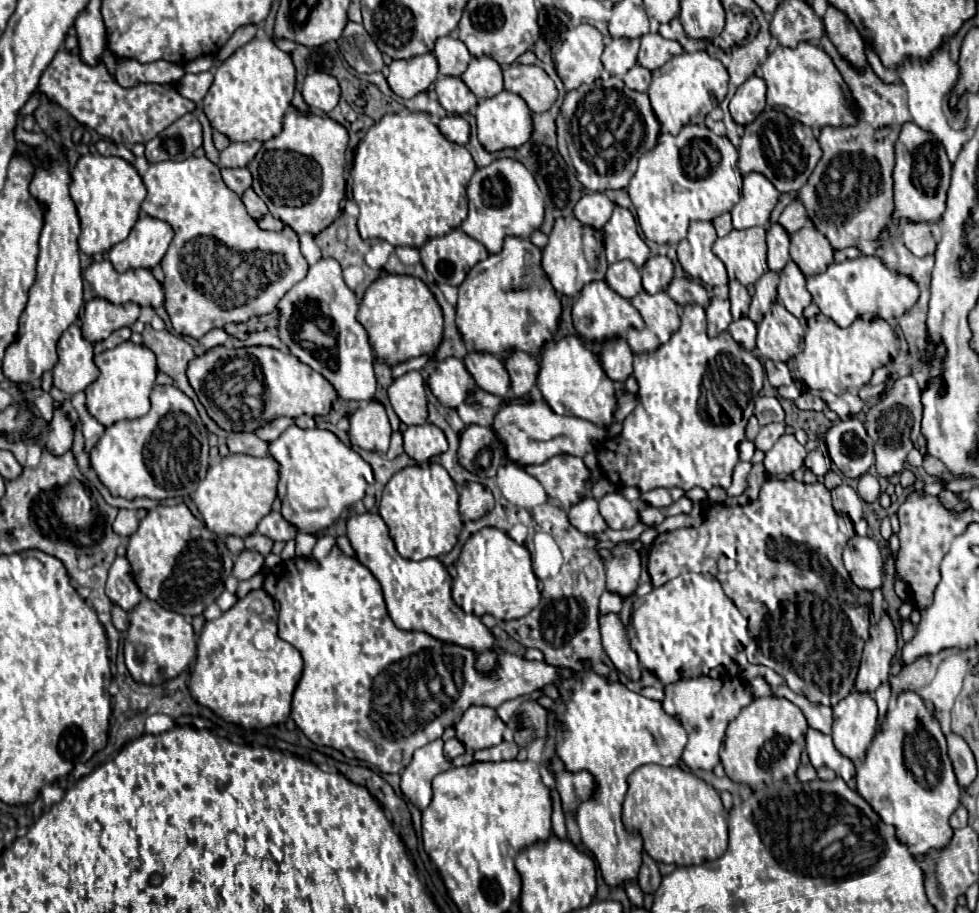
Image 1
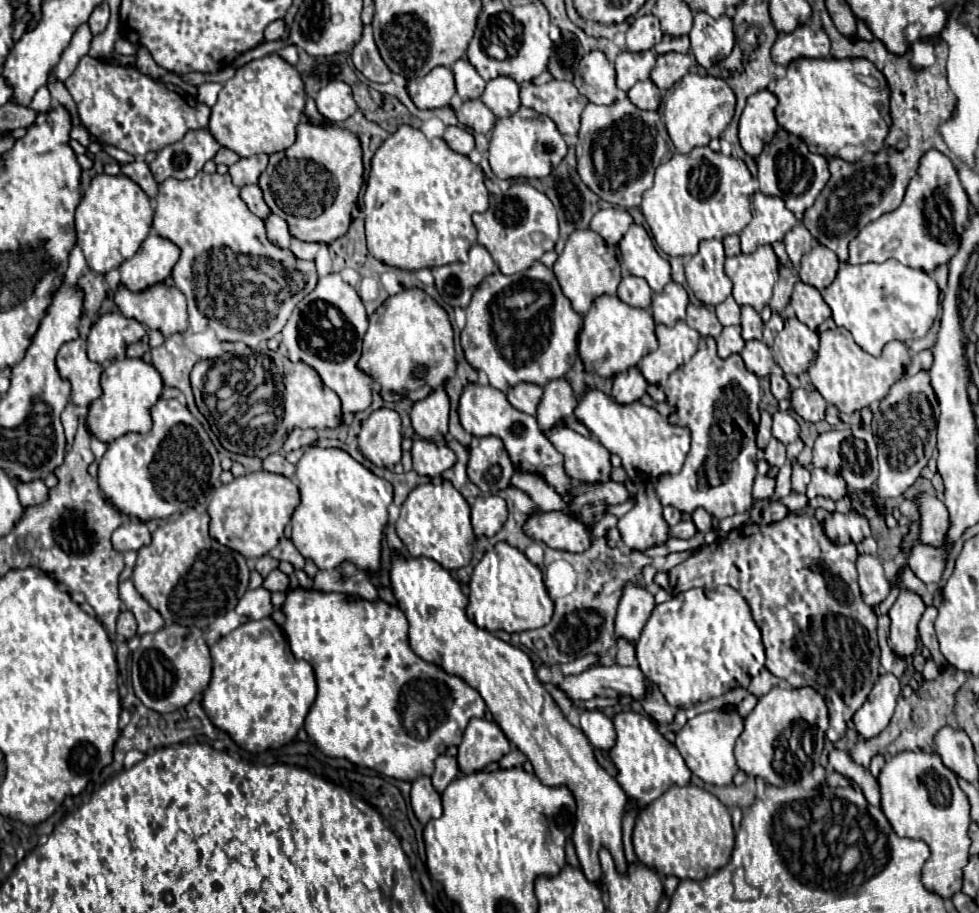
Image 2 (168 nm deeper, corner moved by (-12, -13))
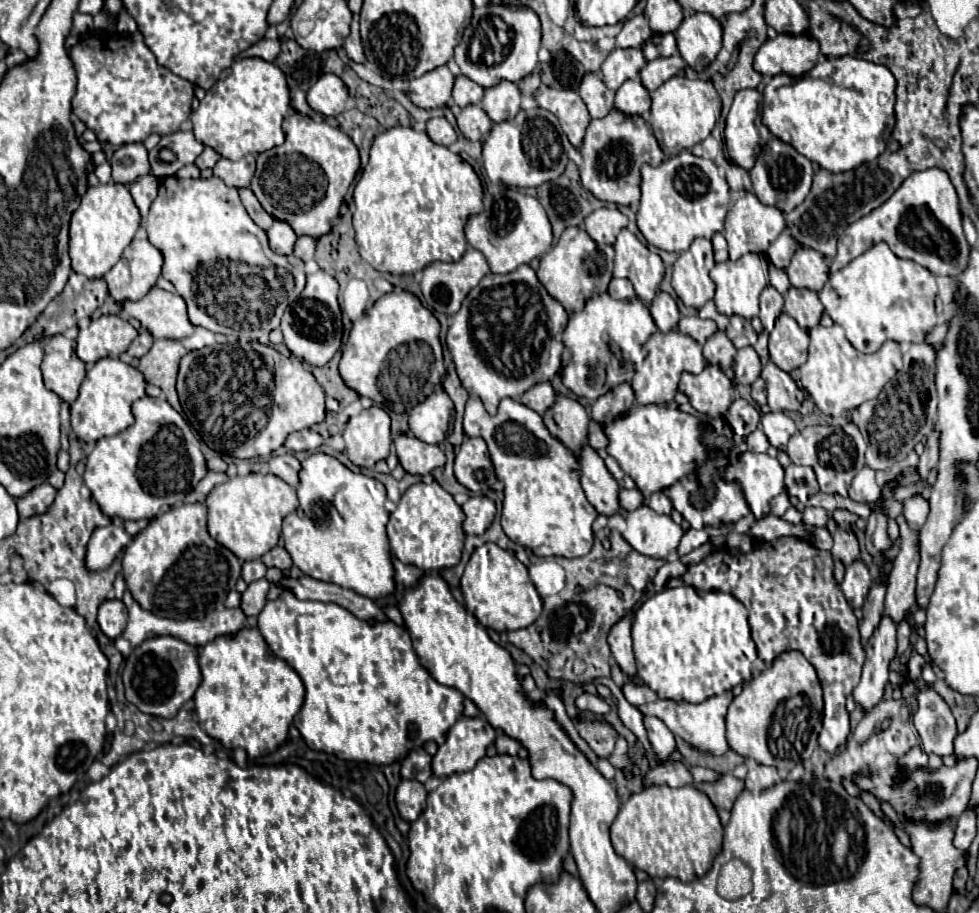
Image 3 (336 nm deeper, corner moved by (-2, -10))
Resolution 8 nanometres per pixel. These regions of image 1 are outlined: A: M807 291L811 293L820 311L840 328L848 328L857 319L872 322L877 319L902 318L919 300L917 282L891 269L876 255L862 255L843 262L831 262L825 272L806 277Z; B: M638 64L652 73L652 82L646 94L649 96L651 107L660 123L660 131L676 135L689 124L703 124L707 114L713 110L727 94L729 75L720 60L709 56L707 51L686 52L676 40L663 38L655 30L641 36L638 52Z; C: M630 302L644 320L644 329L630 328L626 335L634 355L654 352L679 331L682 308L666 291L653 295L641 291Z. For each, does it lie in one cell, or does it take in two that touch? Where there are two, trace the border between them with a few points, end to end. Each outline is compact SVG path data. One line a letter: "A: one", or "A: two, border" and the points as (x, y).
A: one
B: two, border (684, 51), (669, 59), (652, 73)
C: one

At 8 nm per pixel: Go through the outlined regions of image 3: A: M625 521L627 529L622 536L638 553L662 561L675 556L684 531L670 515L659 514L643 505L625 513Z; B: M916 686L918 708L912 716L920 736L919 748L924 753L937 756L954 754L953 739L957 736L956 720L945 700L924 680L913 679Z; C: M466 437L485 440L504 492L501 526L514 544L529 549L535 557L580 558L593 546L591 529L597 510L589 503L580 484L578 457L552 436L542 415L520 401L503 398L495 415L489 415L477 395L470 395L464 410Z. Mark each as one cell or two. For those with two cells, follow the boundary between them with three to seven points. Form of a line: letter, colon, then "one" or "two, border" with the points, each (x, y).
A: one
B: one
C: one

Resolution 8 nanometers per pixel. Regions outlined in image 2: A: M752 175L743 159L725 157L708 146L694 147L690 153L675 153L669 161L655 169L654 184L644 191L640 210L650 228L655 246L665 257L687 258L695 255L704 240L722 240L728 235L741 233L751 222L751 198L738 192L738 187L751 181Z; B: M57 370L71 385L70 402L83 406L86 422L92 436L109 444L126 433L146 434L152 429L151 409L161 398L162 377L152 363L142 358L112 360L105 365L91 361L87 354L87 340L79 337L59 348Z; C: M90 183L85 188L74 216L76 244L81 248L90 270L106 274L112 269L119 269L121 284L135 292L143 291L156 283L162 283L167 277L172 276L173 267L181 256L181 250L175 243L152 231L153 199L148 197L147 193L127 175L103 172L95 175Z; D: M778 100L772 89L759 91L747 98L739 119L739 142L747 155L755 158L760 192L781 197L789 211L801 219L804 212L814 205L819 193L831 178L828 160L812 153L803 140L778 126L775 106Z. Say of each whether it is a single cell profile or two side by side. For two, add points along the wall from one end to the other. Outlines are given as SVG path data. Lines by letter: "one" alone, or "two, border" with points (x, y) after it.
A: one
B: two, border (103, 365), (99, 378), (102, 393), (86, 409)
C: two, border (151, 230), (135, 252), (118, 268)
D: two, border (778, 126), (767, 142), (756, 158)

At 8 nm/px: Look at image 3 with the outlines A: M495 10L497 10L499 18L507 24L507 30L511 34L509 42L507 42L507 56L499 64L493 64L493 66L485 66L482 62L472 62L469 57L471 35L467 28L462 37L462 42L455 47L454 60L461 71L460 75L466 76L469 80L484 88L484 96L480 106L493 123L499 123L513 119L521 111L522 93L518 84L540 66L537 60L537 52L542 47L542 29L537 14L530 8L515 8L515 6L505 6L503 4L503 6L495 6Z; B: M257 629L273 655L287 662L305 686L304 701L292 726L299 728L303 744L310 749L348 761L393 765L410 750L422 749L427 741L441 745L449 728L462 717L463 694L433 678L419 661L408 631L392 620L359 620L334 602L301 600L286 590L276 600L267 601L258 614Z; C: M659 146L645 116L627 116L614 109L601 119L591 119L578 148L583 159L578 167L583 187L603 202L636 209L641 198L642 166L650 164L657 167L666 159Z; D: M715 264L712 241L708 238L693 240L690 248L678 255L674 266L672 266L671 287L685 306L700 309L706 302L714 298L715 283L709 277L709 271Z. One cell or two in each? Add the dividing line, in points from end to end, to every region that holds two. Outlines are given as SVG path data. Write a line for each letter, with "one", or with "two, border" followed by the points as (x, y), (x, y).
A: two, border (517, 85), (513, 81), (504, 80), (484, 89)
B: one
C: one
D: one

